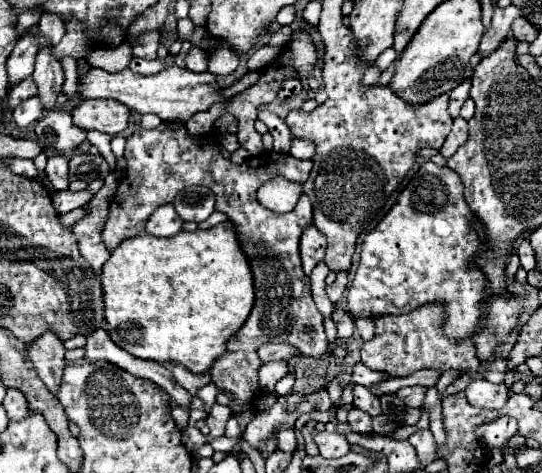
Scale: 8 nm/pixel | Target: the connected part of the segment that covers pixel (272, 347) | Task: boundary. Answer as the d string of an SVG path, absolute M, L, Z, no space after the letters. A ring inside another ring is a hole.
M266 343L266 345L260 345L258 347L258 355L262 359L262 363L268 363L268 361L276 361L276 359L292 359L296 355L300 355L300 351L292 345L276 345L276 343Z

